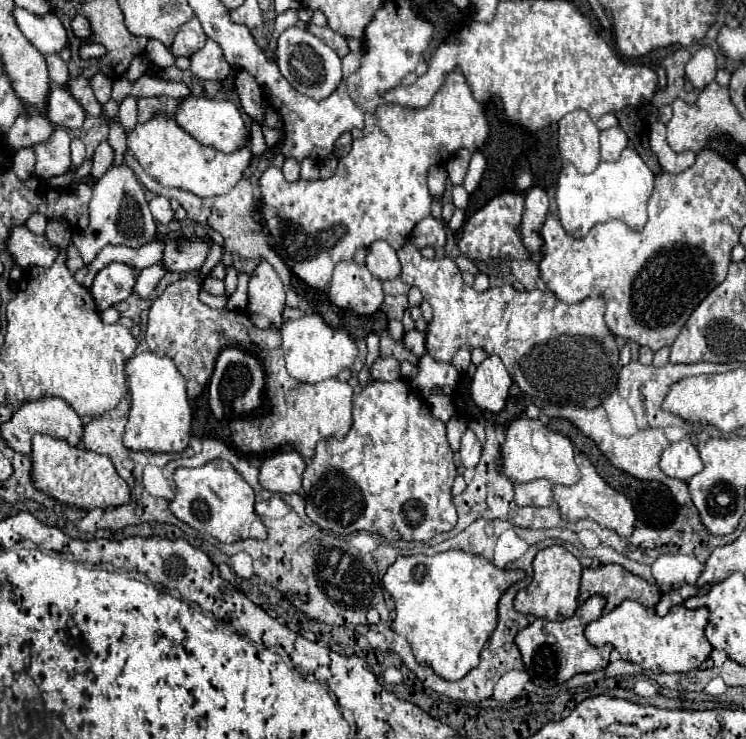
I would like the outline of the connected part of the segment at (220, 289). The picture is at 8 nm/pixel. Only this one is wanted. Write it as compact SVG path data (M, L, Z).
M207 276L207 278L205 278L205 282L203 282L203 288L205 288L209 294L225 296L225 286L223 286L223 280L217 280L217 278Z

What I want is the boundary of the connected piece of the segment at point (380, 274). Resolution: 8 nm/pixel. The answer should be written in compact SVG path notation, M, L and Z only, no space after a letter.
M383 240L373 242L367 248L365 265L369 268L369 272L379 280L391 280L401 274L401 266L399 266L395 250Z

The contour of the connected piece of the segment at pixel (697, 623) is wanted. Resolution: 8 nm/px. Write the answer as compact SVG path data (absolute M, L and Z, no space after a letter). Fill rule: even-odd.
M627 600L619 604L613 612L591 622L585 630L585 638L593 646L611 644L615 650L619 650L623 660L629 660L641 666L643 670L651 670L655 674L691 672L691 670L697 670L713 650L713 646L705 638L707 614L709 612L705 608L689 610L681 604L681 606L673 606L667 616L659 618L655 610L645 608L635 600Z

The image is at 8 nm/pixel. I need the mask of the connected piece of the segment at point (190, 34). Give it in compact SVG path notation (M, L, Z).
M191 18L179 28L179 34L175 38L175 46L171 46L171 52L175 56L191 56L197 50L201 50L207 42L207 34L201 28L201 22L197 18Z

